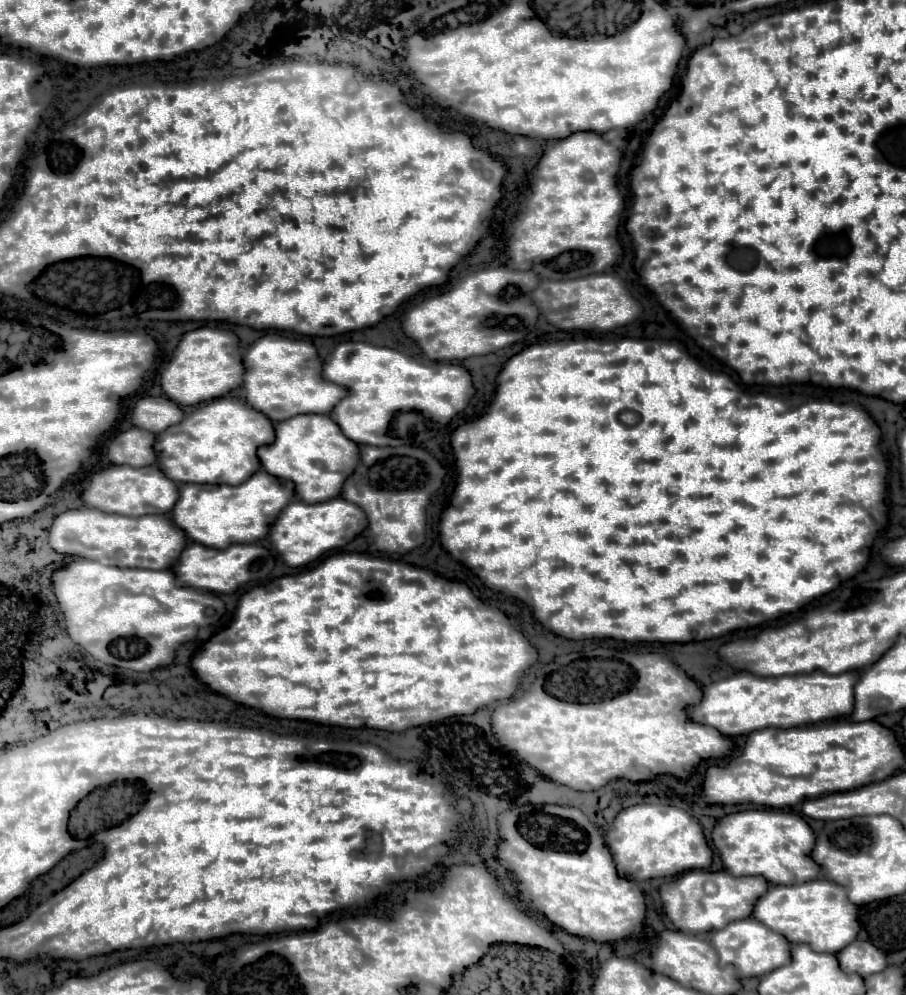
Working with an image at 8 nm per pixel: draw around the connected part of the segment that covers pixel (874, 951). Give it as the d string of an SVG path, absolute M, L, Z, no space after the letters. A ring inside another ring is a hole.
M854 940L850 946L842 948L842 952L838 952L836 956L844 972L860 974L862 978L882 972L888 966L886 956L868 940Z

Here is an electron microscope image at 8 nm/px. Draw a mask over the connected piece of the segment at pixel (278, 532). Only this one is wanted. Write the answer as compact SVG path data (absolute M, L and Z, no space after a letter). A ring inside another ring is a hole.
M332 498L318 504L304 504L300 500L292 500L270 524L268 538L274 552L282 558L286 566L300 568L318 560L330 550L348 544L364 530L364 526L366 526L364 512L344 498Z

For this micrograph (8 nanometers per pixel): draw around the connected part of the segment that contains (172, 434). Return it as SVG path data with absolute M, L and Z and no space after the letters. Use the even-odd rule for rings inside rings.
M216 398L186 414L182 424L166 428L154 442L158 466L178 484L242 484L260 468L256 450L274 440L274 424L236 398Z

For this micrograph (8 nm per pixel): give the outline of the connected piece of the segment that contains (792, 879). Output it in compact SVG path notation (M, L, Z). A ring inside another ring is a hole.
M744 810L728 814L716 822L712 830L724 870L732 876L762 876L770 884L800 884L814 880L820 874L818 864L808 856L814 848L812 828L794 814L774 810Z

